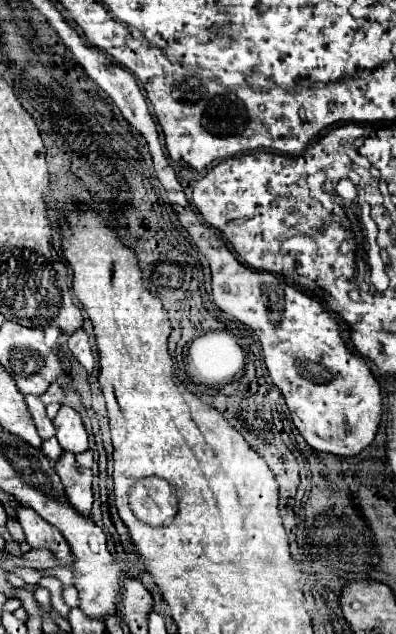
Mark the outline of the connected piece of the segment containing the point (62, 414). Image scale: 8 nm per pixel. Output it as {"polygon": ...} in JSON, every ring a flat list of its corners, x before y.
{"polygon":[[61,406,61,410,57,412,53,420,53,426,57,430,55,436,63,450,73,452,73,454,87,450,87,432,83,428,79,412,75,412,69,406]]}

